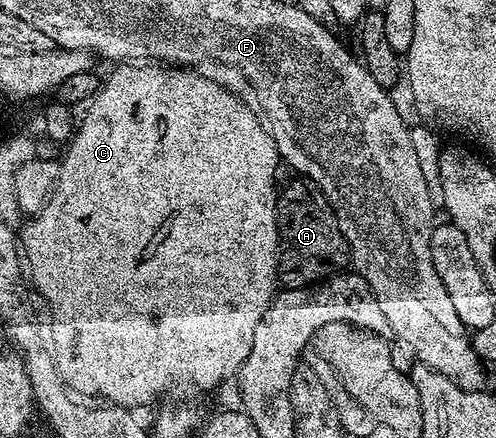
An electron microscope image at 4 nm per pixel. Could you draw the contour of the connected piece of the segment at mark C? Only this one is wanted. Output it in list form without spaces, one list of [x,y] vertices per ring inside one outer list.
[[[122,63],[122,64],[119,64],[119,65],[118,65],[118,66],[117,66],[117,68],[115,68],[115,69],[118,69],[118,70],[116,70],[116,71],[115,71],[115,73],[114,73],[114,74],[112,74],[112,75],[111,75],[111,77],[110,77],[110,78],[108,78],[108,79],[107,79],[107,81],[106,81],[106,78],[105,78],[105,80],[103,80],[103,81],[102,81],[102,82],[101,82],[101,85],[100,85],[100,88],[99,88],[99,90],[98,90],[98,92],[97,92],[97,93],[95,93],[95,94],[94,94],[94,96],[93,96],[93,97],[91,97],[91,98],[90,98],[90,100],[89,100],[89,102],[88,102],[88,104],[87,104],[87,105],[86,105],[86,106],[85,106],[85,109],[86,109],[86,108],[87,108],[87,109],[86,109],[86,114],[84,114],[84,115],[83,115],[83,117],[80,117],[80,120],[79,120],[79,121],[78,121],[78,122],[77,122],[77,125],[76,125],[76,128],[75,128],[75,131],[74,131],[74,136],[73,136],[73,137],[71,137],[71,138],[70,138],[70,140],[69,140],[69,142],[68,142],[68,144],[67,144],[67,145],[66,145],[66,146],[65,146],[65,149],[66,149],[66,148],[67,148],[67,149],[66,149],[66,154],[64,154],[64,155],[63,155],[63,157],[60,157],[60,164],[61,164],[61,166],[62,166],[62,170],[61,170],[61,171],[60,171],[60,175],[59,175],[59,176],[58,176],[58,182],[57,182],[57,183],[56,183],[56,187],[55,187],[55,188],[54,188],[54,194],[53,194],[53,195],[52,195],[52,196],[51,196],[51,197],[50,197],[50,200],[49,200],[49,201],[47,201],[47,202],[46,202],[46,205],[45,205],[45,206],[44,206],[44,207],[43,207],[43,208],[42,208],[42,209],[41,209],[41,211],[39,211],[39,213],[37,213],[37,214],[36,214],[36,216],[35,216],[35,217],[34,217],[34,218],[33,218],[33,219],[30,219],[30,220],[27,220],[27,221],[30,221],[30,222],[28,222],[28,223],[27,223],[27,225],[26,225],[26,226],[24,226],[24,227],[23,227],[23,229],[22,229],[22,231],[21,231],[21,229],[20,229],[20,250],[21,250],[21,256],[22,256],[22,257],[23,257],[23,258],[24,258],[24,265],[25,265],[25,268],[26,268],[26,269],[27,269],[27,270],[28,270],[28,277],[29,277],[29,280],[30,280],[30,281],[31,281],[31,282],[32,282],[32,284],[33,284],[33,286],[34,286],[34,288],[35,288],[35,289],[37,289],[37,291],[38,291],[38,294],[40,294],[40,296],[41,296],[41,297],[42,297],[42,300],[43,300],[43,302],[44,302],[44,305],[45,305],[45,308],[46,308],[46,309],[47,309],[47,310],[48,310],[48,337],[49,337],[49,342],[50,342],[50,348],[51,348],[51,350],[52,350],[52,352],[53,352],[53,355],[54,355],[54,361],[55,361],[55,363],[56,363],[56,364],[58,364],[58,374],[60,374],[60,375],[61,375],[61,376],[62,376],[62,381],[63,381],[63,383],[64,383],[64,384],[65,384],[65,385],[66,385],[66,387],[67,387],[67,389],[69,389],[69,390],[71,390],[71,391],[73,391],[73,392],[74,392],[74,393],[75,393],[75,394],[78,394],[78,393],[83,393],[83,395],[82,395],[82,394],[78,394],[78,395],[81,395],[81,396],[82,396],[82,397],[83,397],[83,398],[86,398],[86,399],[101,399],[101,400],[102,400],[102,401],[103,401],[103,402],[106,402],[106,403],[109,403],[109,404],[111,404],[111,405],[122,405],[122,406],[123,406],[123,407],[125,407],[125,408],[126,408],[126,409],[132,409],[132,410],[137,410],[137,409],[138,409],[138,408],[139,408],[139,406],[138,406],[138,405],[150,405],[150,404],[152,404],[152,403],[153,403],[153,401],[154,401],[154,400],[156,400],[156,399],[157,399],[157,397],[166,397],[166,396],[168,396],[168,395],[169,395],[169,393],[174,393],[174,392],[176,392],[176,391],[177,391],[177,389],[191,389],[191,391],[192,391],[192,392],[194,392],[194,393],[206,393],[206,392],[208,392],[208,391],[209,391],[209,389],[214,389],[214,388],[216,388],[216,387],[217,387],[217,385],[222,385],[222,384],[224,384],[224,383],[225,383],[225,381],[226,381],[226,380],[228,380],[228,379],[229,379],[229,377],[230,377],[230,380],[231,380],[231,378],[233,378],[233,377],[234,377],[234,376],[235,376],[235,374],[237,374],[237,371],[238,371],[238,368],[239,368],[239,367],[240,367],[240,366],[241,366],[241,365],[242,365],[242,364],[243,364],[243,363],[244,363],[244,359],[248,359],[248,351],[252,351],[252,335],[256,335],[256,327],[257,327],[257,326],[258,326],[258,324],[259,324],[259,323],[260,323],[260,319],[264,319],[264,311],[268,311],[268,307],[269,307],[269,306],[270,306],[270,302],[271,302],[271,301],[273,301],[273,300],[274,300],[274,298],[275,298],[275,296],[276,296],[276,288],[275,288],[275,289],[274,289],[274,285],[275,285],[275,286],[276,286],[276,278],[277,278],[277,276],[278,276],[278,224],[277,224],[277,223],[276,223],[276,207],[277,207],[277,206],[278,206],[278,193],[277,193],[277,192],[276,192],[276,185],[275,185],[275,189],[274,189],[274,172],[276,172],[276,171],[277,171],[277,169],[278,169],[278,165],[279,165],[279,166],[280,166],[280,158],[279,158],[279,156],[278,156],[278,148],[277,148],[277,147],[275,147],[275,146],[274,146],[274,144],[273,144],[273,143],[272,143],[272,139],[271,139],[271,138],[270,138],[270,136],[268,136],[268,135],[267,135],[267,134],[266,134],[266,129],[265,129],[265,127],[264,127],[264,126],[263,126],[263,125],[261,125],[261,124],[260,124],[260,122],[259,122],[259,121],[258,121],[258,117],[257,117],[257,115],[256,115],[256,114],[254,114],[254,110],[253,110],[253,109],[251,109],[251,108],[250,108],[250,106],[249,106],[249,104],[247,104],[247,102],[246,102],[246,101],[245,101],[245,100],[242,100],[242,99],[239,99],[239,98],[238,98],[238,97],[237,97],[237,96],[235,96],[235,94],[234,94],[234,93],[233,93],[233,92],[231,92],[231,90],[229,90],[229,89],[227,89],[227,88],[226,88],[226,86],[224,86],[224,85],[218,85],[218,84],[216,84],[216,83],[215,83],[215,81],[210,81],[210,80],[209,80],[209,79],[207,79],[207,77],[202,77],[202,76],[200,76],[200,75],[199,75],[199,73],[197,73],[197,72],[196,72],[196,71],[195,71],[195,70],[193,70],[193,69],[184,69],[184,68],[181,68],[181,67],[167,67],[167,66],[164,66],[164,65],[160,65],[160,64],[157,64],[157,63],[139,63],[139,64],[136,64],[136,65],[127,65],[127,64],[125,64],[125,63]]]

